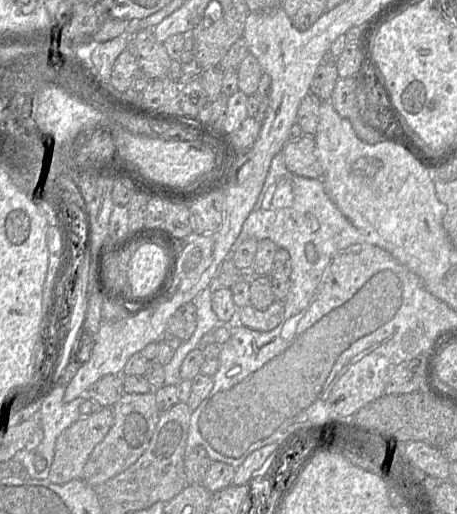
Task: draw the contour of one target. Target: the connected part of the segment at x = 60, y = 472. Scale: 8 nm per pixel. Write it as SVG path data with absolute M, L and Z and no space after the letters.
M103 407L100 411L89 416L81 416L76 422L62 431L56 440L54 458L47 479L54 484L60 485L81 478L89 455L95 446L104 439L113 423L112 407Z

